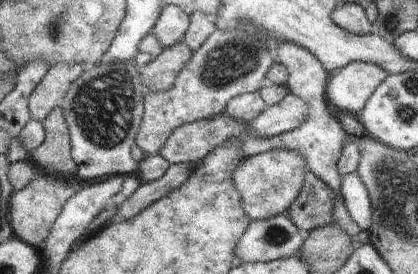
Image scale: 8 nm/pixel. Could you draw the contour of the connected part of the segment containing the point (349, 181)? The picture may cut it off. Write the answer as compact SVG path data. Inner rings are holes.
M357 172L342 176L341 193L351 218L361 230L368 230L372 224L372 201Z

